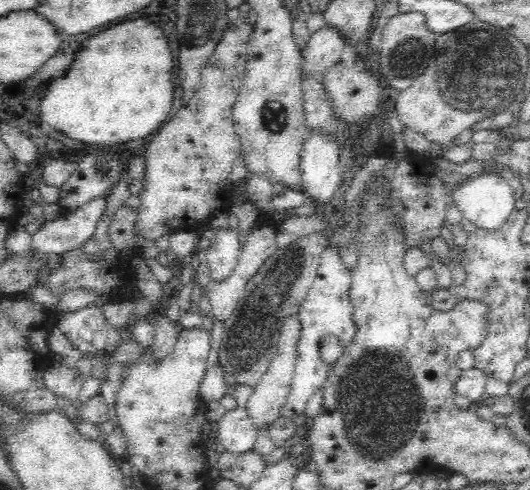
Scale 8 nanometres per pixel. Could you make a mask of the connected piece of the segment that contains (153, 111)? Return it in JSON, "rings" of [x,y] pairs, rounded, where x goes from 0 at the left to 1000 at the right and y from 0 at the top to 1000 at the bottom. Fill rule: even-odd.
{"rings":[[[275,39],[223,47],[219,55],[185,67],[170,84],[166,100],[155,100],[140,112],[140,124],[132,129],[121,157],[91,173],[72,214],[74,241],[106,269],[164,294],[232,292],[272,282],[302,263],[328,210],[325,141],[328,120],[317,84],[298,51],[279,47]]]}

